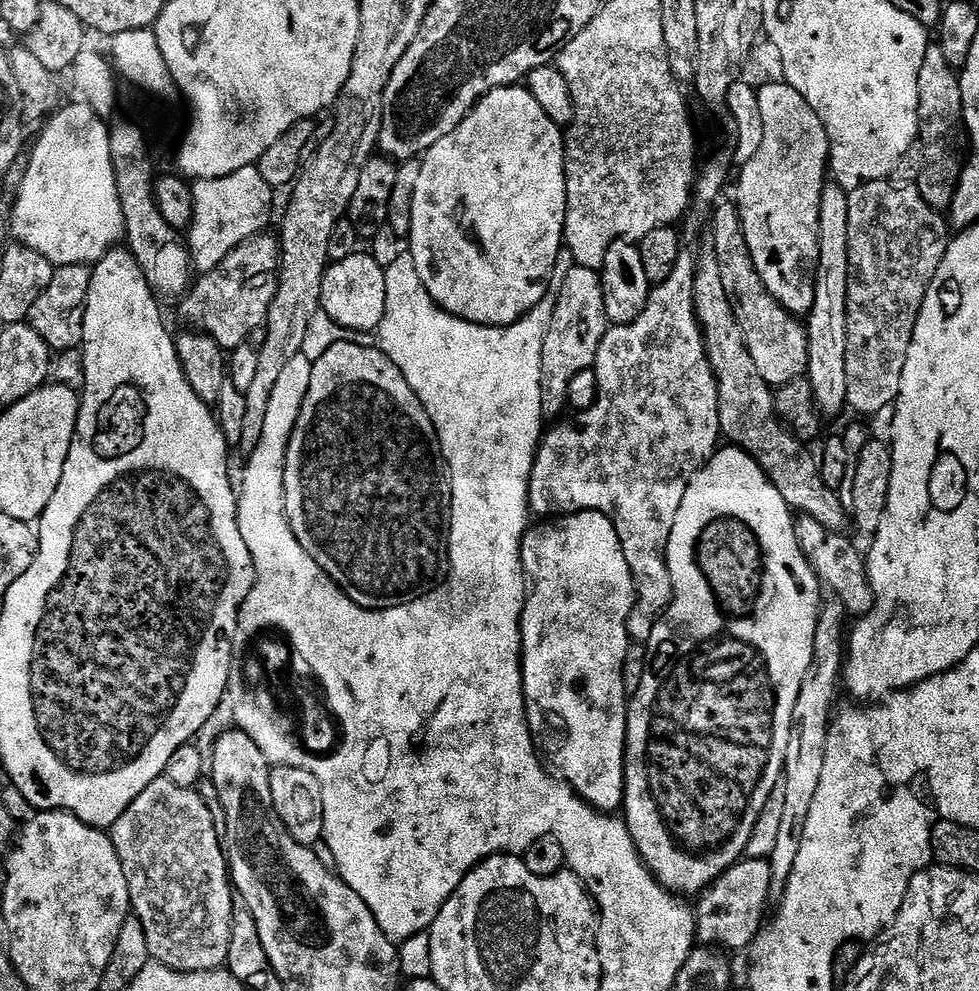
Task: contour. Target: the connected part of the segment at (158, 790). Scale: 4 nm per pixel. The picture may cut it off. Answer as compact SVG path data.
M161 778L150 782L138 798L118 818L118 822L112 825L110 835L112 845L122 862L122 870L126 874L126 886L130 890L132 899L132 912L134 916L141 920L142 927L146 932L146 941L149 947L151 959L158 964L164 964L167 968L173 968L179 972L215 972L225 967L230 950L230 938L232 937L232 897L234 895L234 885L230 879L230 869L226 855L225 845L222 843L222 832L218 827L218 820L212 817L212 812L208 809L208 804L199 796L196 788L183 788L174 786L166 778Z

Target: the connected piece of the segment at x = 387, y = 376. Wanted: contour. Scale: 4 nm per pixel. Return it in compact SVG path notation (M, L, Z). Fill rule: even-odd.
M349 338L338 342L330 346L330 350L322 354L322 358L312 361L310 390L306 390L306 402L302 402L302 414L298 414L298 422L294 426L294 434L290 438L286 454L284 467L286 514L306 554L310 554L314 562L318 562L321 570L355 604L363 608L393 608L413 599L421 589L431 589L434 582L445 575L448 562L446 521L454 504L454 488L446 475L446 464L440 451L440 439L436 436L422 402L416 397L416 392L410 390L410 382L402 378L402 370L398 370L398 366L394 366L394 362L390 362L388 355L380 351L379 347L367 348L364 344L355 344L354 340Z

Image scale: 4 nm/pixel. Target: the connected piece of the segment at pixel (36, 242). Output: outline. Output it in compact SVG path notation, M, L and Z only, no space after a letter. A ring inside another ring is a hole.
M77 103L66 105L61 112L53 111L43 125L44 133L32 148L28 169L23 169L20 183L15 189L16 205L10 211L11 235L30 250L38 250L38 254L45 256L54 266L95 266L111 248L117 247L125 239L124 215L114 178L114 162L110 158L109 125L90 105Z

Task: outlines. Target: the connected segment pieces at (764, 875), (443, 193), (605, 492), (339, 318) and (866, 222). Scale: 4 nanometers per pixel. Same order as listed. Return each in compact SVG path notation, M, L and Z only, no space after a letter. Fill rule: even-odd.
M766 858L736 861L699 895L698 908L694 910L697 939L703 945L725 949L751 947L763 927L763 910L771 889L772 865Z
M524 86L496 88L493 92L486 93L457 124L460 124L457 128L455 125L437 138L419 161L421 162L420 173L414 176L406 225L406 248L412 257L413 266L418 270L418 278L422 278L433 304L437 304L443 312L449 312L452 316L457 316L458 319L471 324L485 324L487 328L505 328L507 324L521 320L531 308L538 306L538 302L542 302L542 298L550 290L548 275L551 274L560 252L562 256L564 223L568 209L564 173L565 133L561 125L550 122L550 118L546 118L546 110L542 110L542 106L534 102L534 94L530 94Z
M681 254L678 258L674 270L670 270L670 278L663 280L661 284L655 285L648 293L648 301L646 306L642 310L642 314L638 314L638 318L634 322L629 324L618 324L609 327L606 335L602 338L602 342L598 346L598 354L596 355L596 363L594 365L594 371L596 373L596 398L591 406L583 410L577 411L572 414L569 420L561 419L559 422L561 424L556 424L547 429L543 433L542 439L540 441L539 448L536 449L536 460L532 464L532 473L530 474L530 482L528 483L528 507L530 509L531 515L536 518L555 518L558 516L571 516L573 512L601 512L606 518L610 518L610 522L614 526L614 530L618 530L618 538L620 539L620 545L622 546L622 554L626 554L626 562L630 566L632 571L632 577L636 583L636 601L634 606L630 610L630 618L628 619L628 639L629 641L635 642L636 640L640 643L640 646L647 645L650 634L654 630L656 623L660 621L661 616L664 614L665 608L672 601L672 579L670 578L670 570L668 569L668 543L670 542L670 530L674 530L674 518L678 518L678 506L682 506L682 498L686 494L688 489L688 482L716 455L718 451L718 445L722 440L722 433L720 431L720 419L718 418L718 386L716 385L716 375L714 370L710 366L708 361L708 355L706 354L706 346L704 345L704 335L700 329L700 324L696 320L696 311L694 310L694 274L696 273L696 256L690 254Z
M357 254L350 258L333 260L329 263L322 278L320 307L338 326L348 329L349 333L372 332L379 329L386 314L386 274L370 254Z
M891 179L872 180L868 184L858 186L853 192L848 193L848 269L850 282L848 283L848 333L846 334L846 394L848 395L847 407L856 412L873 414L881 410L882 406L895 405L896 395L902 382L902 366L906 366L908 347L914 334L914 326L918 322L918 314L922 310L922 302L926 298L926 290L942 262L948 249L950 228L945 217L937 209L931 208L916 189L915 183L896 182L891 184Z

